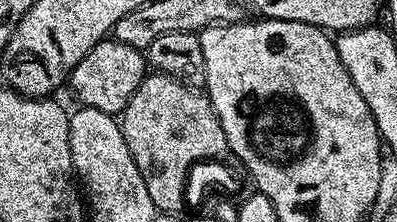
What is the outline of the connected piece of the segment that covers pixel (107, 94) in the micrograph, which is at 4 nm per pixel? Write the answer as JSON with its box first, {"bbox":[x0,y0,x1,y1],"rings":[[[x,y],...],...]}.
{"bbox":[69,38,148,114],"rings":[[[108,38],[93,46],[93,50],[89,50],[89,54],[85,54],[81,62],[77,62],[69,77],[69,88],[75,91],[78,103],[82,107],[119,114],[131,101],[137,86],[141,86],[143,77],[148,75],[148,72],[148,61],[140,49]]]}

